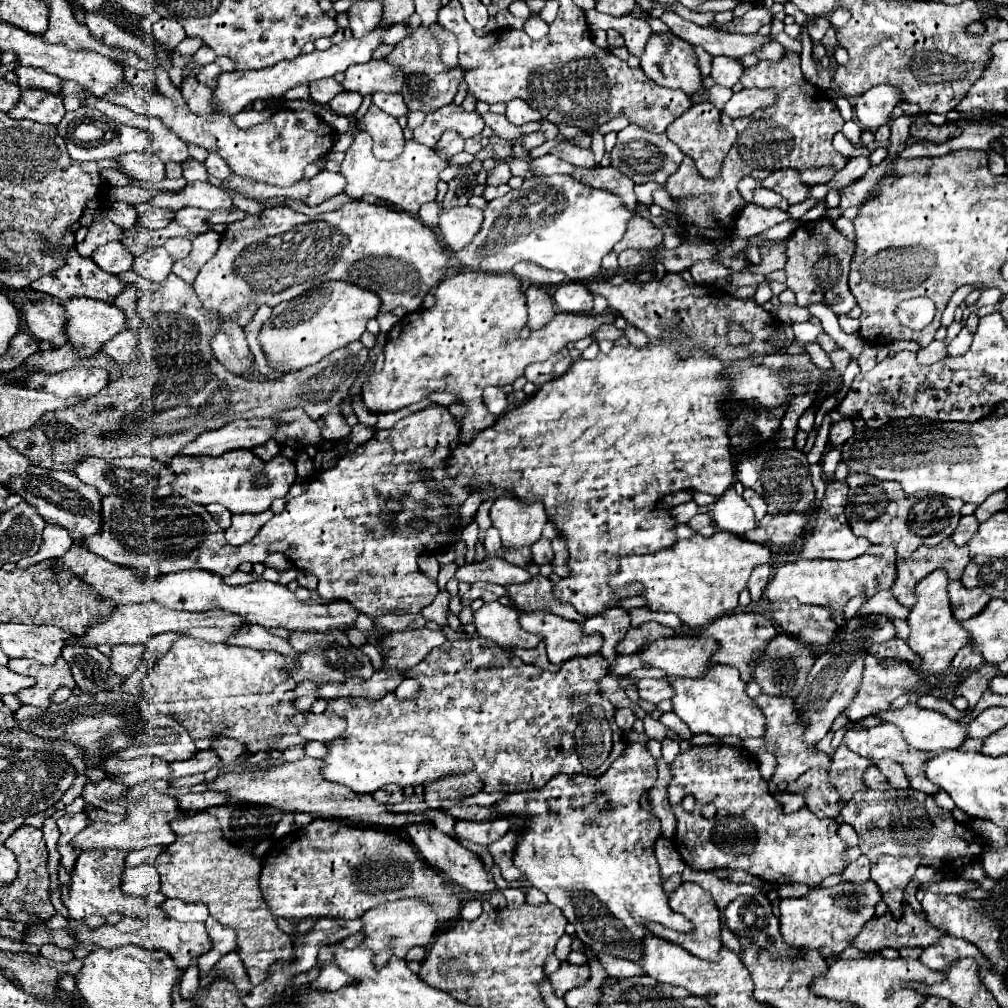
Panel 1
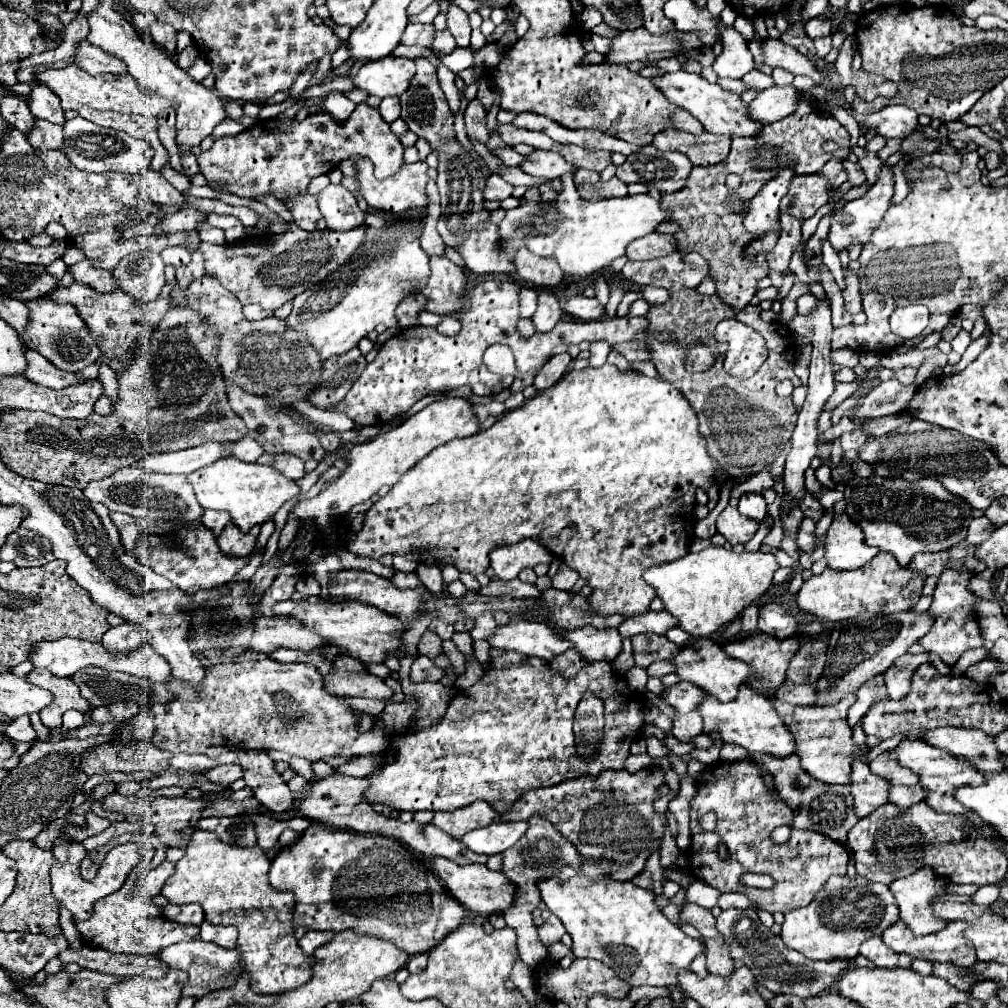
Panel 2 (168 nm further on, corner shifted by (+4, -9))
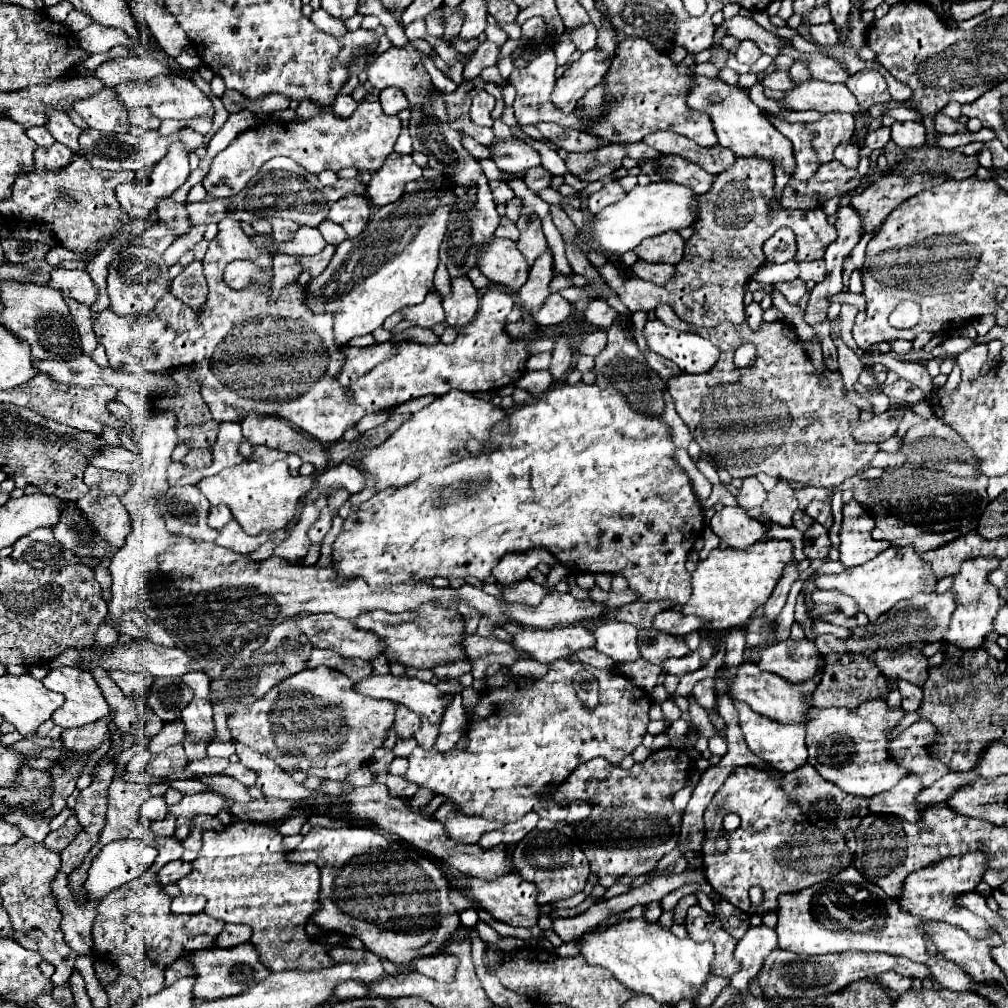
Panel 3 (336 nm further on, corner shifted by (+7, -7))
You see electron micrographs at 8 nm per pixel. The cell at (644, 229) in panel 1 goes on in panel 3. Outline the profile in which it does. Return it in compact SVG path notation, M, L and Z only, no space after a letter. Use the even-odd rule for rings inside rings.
M669 231L657 237L649 237L645 241L641 241L641 245L637 245L635 255L643 261L649 263L679 263L683 257L683 237L677 231Z

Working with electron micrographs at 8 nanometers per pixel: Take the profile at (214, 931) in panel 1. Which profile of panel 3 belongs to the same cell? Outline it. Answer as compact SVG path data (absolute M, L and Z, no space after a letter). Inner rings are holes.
M227 923L223 927L223 931L215 937L215 945L221 949L239 945L239 943L247 943L251 937L251 927L249 925L231 925Z

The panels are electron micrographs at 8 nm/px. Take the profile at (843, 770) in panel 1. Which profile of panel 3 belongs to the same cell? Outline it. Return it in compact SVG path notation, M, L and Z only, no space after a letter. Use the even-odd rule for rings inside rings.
M905 775L893 789L869 797L869 811L871 813L889 813L897 815L905 821L915 821L917 813L923 805L917 805L915 793L917 789L923 789L919 777Z

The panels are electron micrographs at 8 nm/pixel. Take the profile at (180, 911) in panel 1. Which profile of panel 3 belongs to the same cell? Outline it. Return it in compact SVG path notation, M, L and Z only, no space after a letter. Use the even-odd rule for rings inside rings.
M179 895L171 903L171 911L175 915L181 915L181 913L195 915L195 913L201 913L203 907L205 907L205 897L201 895Z

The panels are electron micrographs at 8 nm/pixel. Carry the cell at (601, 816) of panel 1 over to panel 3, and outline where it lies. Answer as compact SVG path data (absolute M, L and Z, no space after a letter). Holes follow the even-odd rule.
M643 917L631 923L629 919L619 919L607 929L593 929L575 939L581 955L589 965L601 965L609 969L617 981L637 993L647 993L659 1003L677 1003L679 999L691 999L697 989L705 983L711 973L713 943L695 943L691 937L679 939L669 929L647 923Z

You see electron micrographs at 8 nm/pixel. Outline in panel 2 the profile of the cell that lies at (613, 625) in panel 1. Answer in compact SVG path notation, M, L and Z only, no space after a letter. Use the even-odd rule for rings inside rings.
M648 611L648 613L642 613L642 615L632 615L628 617L620 627L620 635L622 637L632 637L632 635L638 635L638 633L658 633L658 635L664 635L670 627L676 627L670 625L672 621L672 615L668 615L668 611Z

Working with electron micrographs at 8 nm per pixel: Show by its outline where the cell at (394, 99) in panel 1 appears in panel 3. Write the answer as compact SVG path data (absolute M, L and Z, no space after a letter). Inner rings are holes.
M387 87L379 93L379 103L381 103L385 115L397 115L401 109L409 107L409 101L401 93L401 89L393 89L393 87Z

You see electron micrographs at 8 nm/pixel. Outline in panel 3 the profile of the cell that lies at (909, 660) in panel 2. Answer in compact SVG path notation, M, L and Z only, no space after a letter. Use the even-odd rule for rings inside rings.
M897 679L897 689L901 691L901 697L903 697L903 709L917 711L919 703L921 703L921 687L913 685L905 679Z

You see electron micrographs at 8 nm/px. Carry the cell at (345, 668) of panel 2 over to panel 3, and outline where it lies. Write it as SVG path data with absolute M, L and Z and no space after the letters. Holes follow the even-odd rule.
M369 675L355 683L355 691L375 699L389 699L393 703L403 703L417 715L429 717L431 723L439 723L445 705L441 701L441 691L433 683L423 683L409 677L393 675Z

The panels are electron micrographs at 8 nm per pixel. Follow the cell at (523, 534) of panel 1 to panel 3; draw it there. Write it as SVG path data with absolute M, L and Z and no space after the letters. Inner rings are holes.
M533 547L525 553L505 553L501 557L501 561L495 565L493 569L493 577L507 585L507 583L513 583L513 581L519 581L519 579L525 579L527 573L537 567L539 563L547 563L549 567L553 567L557 563L557 559L543 547Z

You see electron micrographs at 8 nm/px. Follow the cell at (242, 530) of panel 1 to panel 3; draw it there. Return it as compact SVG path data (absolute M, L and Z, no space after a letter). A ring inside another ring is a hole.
M229 521L229 523L219 531L219 537L215 539L215 543L221 545L221 547L231 549L231 551L235 551L235 553L243 553L243 555L251 553L251 551L257 549L257 545L259 545L257 539L251 537L251 535L247 535L237 521Z

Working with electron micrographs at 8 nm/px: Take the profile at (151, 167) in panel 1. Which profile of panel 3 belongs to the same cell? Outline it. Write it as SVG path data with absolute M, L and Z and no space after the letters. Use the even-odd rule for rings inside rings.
M161 197L161 201L157 203L157 209L155 213L159 215L161 221L165 221L167 225L175 227L179 235L187 233L189 231L189 221L187 221L187 211L185 211L185 205L183 203L177 203L173 201L171 197Z

